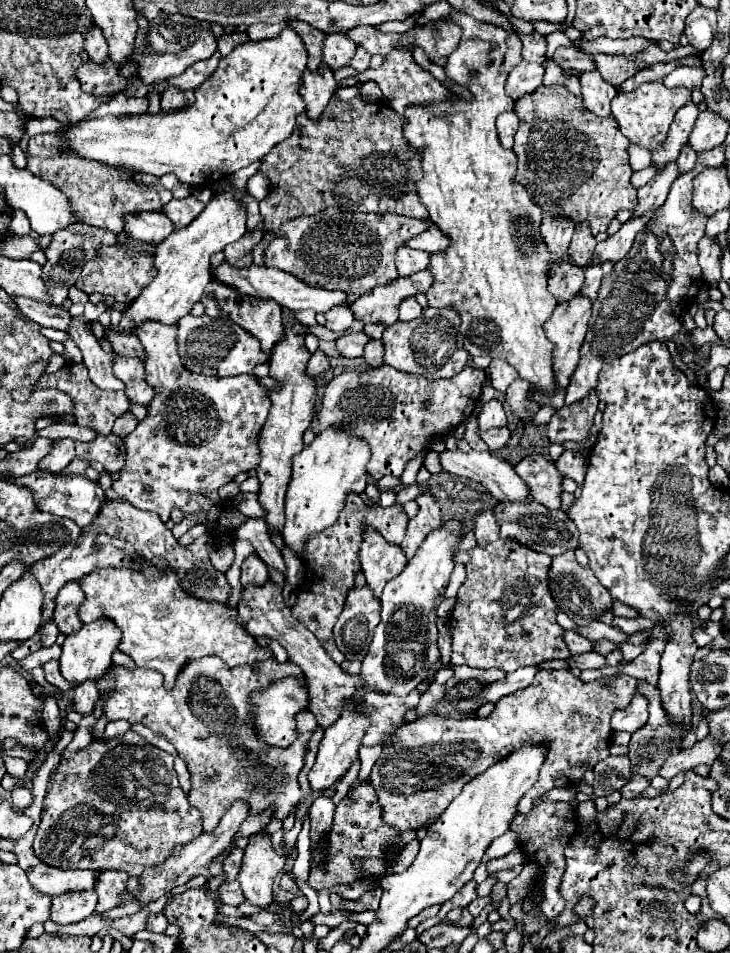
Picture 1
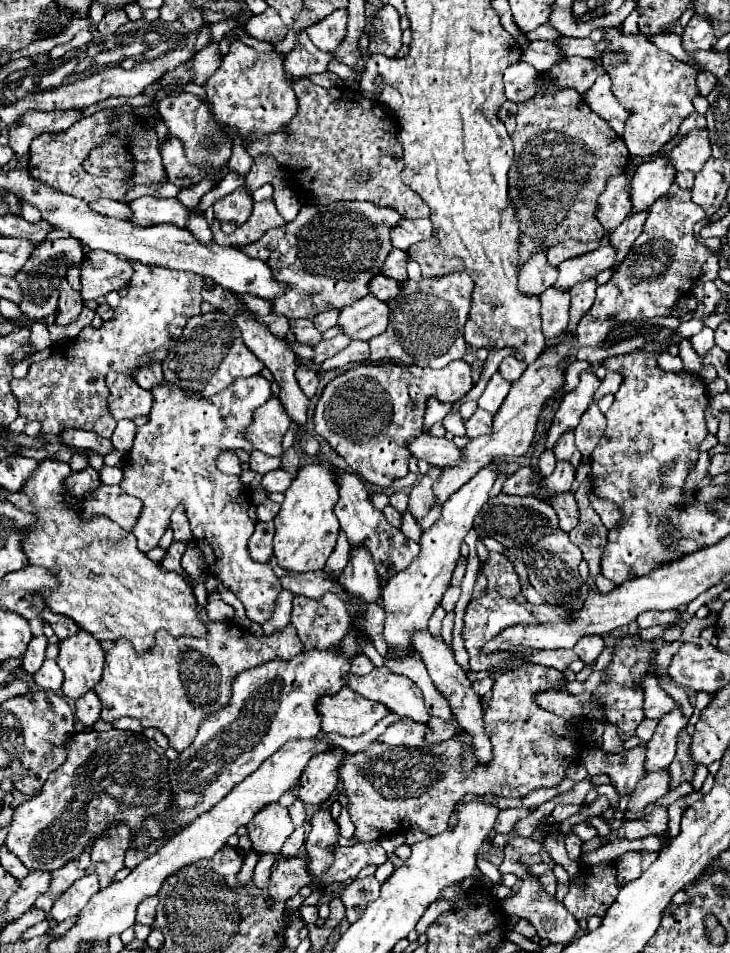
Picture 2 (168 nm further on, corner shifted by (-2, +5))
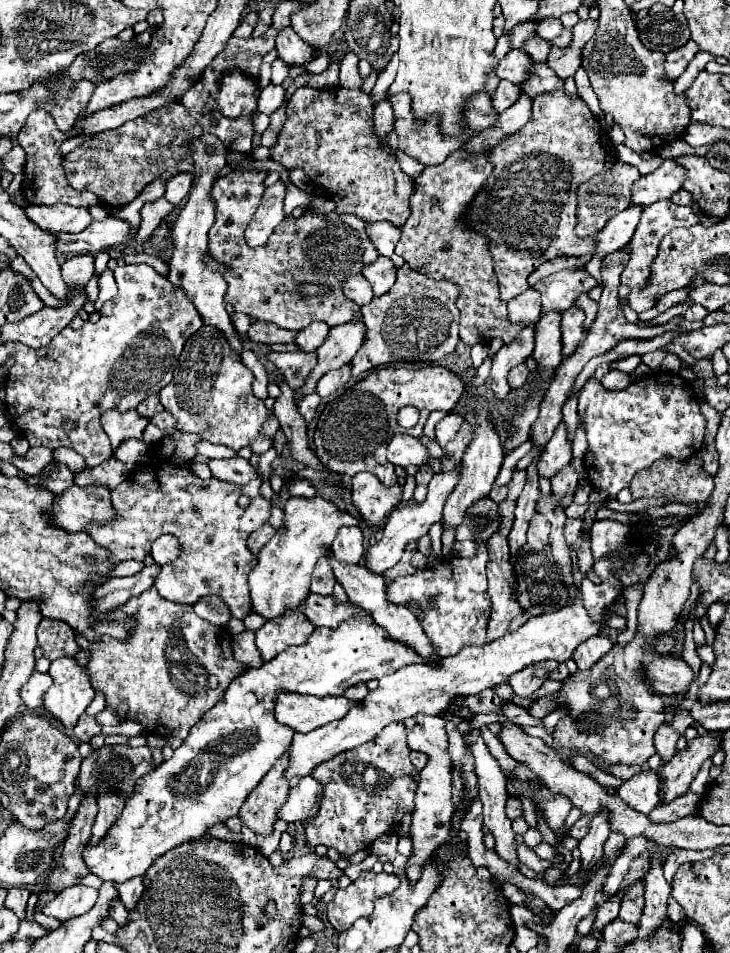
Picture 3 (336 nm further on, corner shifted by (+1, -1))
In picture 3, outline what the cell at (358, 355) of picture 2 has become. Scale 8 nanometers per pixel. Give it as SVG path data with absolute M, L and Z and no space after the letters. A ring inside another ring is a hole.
M346 363L346 365L342 365L340 369L334 369L334 371L326 373L326 375L318 381L318 385L316 385L318 395L320 395L320 397L328 397L330 393L334 393L336 387L340 387L342 383L346 383L346 381L350 379L350 371L352 371L352 365Z

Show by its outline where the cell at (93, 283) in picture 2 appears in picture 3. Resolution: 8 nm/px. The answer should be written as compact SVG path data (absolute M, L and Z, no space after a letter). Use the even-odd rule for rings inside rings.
M72 291L68 297L68 303L64 307L44 307L38 313L26 317L18 323L4 325L2 341L20 341L28 347L40 349L52 341L54 335L58 335L68 323L84 309L86 305L86 293L84 291Z

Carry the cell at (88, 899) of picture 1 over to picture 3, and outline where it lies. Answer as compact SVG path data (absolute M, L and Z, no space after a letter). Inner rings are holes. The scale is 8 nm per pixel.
M76 885L76 887L68 887L64 891L60 891L56 895L54 901L50 901L42 913L56 917L58 921L68 921L74 917L84 915L88 909L92 909L92 905L98 899L98 889L92 887L84 887L84 885Z

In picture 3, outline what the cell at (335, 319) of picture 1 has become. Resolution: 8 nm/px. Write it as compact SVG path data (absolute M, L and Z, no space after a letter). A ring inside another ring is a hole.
M314 321L312 325L308 325L296 335L296 343L300 345L302 351L316 351L324 343L324 337L328 335L328 331L330 331L330 325L324 325L324 321Z

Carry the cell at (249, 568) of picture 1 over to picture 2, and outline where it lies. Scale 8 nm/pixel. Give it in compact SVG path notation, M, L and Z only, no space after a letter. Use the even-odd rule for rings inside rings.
M273 521L255 523L255 531L249 539L249 553L251 553L253 561L259 561L259 563L269 561L269 557L273 553L273 533L275 533Z

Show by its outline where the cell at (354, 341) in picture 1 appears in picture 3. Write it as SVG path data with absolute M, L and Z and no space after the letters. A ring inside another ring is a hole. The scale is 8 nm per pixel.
M294 351L294 353L270 353L270 361L280 369L284 381L288 381L292 389L300 389L308 381L312 369L316 367L318 357L316 351L312 353Z

